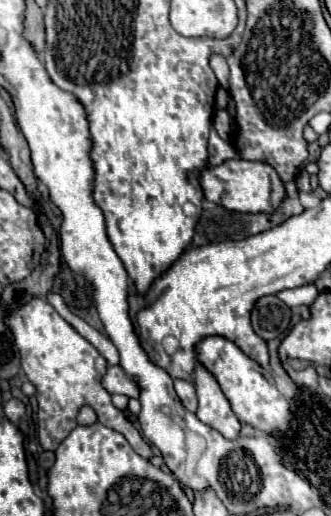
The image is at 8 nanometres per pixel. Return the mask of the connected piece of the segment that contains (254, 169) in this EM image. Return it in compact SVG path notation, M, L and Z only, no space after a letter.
M229 159L229 161L243 161L241 171L237 171L235 175L223 175L221 173L221 165L219 167L207 167L203 171L203 175L199 177L205 199L213 201L221 207L227 207L229 211L239 211L239 213L261 213L261 211L275 211L279 207L279 203L283 201L285 189L283 183L277 179L277 173L273 167L269 167L267 163L257 163L257 161L245 161L245 159Z

